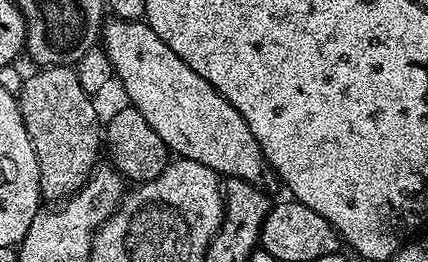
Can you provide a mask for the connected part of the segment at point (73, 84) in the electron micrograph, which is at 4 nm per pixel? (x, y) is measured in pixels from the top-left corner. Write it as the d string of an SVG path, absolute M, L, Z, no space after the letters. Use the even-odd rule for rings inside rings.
M46 66L36 72L38 74L29 74L24 79L24 86L20 90L21 115L39 164L42 199L49 204L64 204L88 184L90 176L99 165L97 153L103 150L103 118L97 115L97 106L93 103L96 101L79 84L79 76L74 67Z

